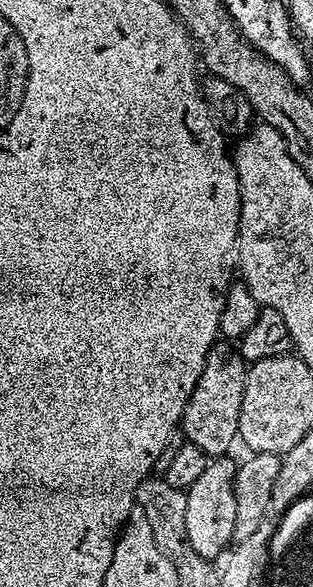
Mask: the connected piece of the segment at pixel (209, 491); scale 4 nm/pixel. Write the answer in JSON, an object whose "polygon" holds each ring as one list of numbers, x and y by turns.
{"polygon":[[231,458,208,459,201,478,197,478,197,482,193,482,193,486,186,489,186,547,192,548,201,558,212,562,218,561,228,551,232,541,235,540,235,527,237,526,236,467,236,461,231,461]]}

